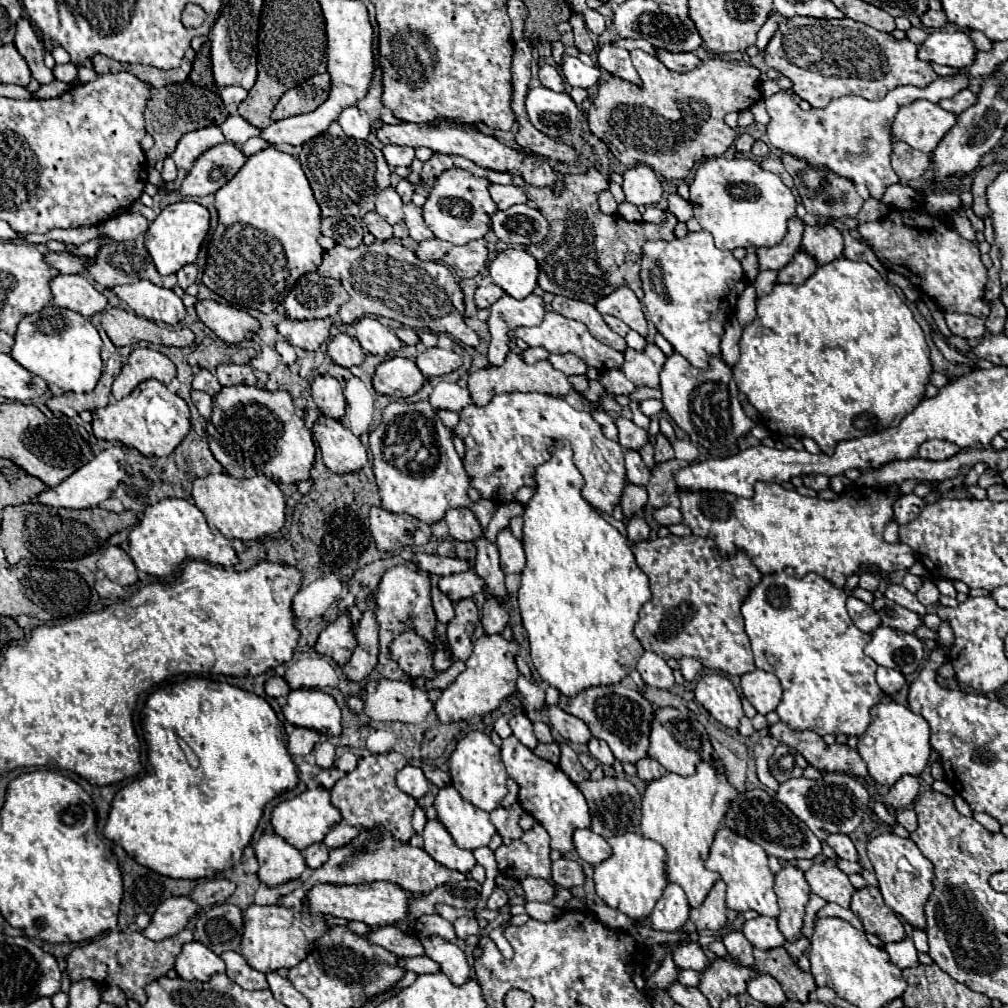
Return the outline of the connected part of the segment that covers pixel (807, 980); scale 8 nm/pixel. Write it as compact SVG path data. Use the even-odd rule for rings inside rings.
M775 947L771 951L755 949L755 967L763 973L773 975L783 987L783 993L789 1001L807 1003L811 991L817 987L813 975L809 971L803 971L783 947Z

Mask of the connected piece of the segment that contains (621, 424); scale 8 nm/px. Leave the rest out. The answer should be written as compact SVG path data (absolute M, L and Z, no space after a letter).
M617 417L615 425L619 429L619 445L623 449L641 449L647 443L647 431L637 427L631 419L627 417Z

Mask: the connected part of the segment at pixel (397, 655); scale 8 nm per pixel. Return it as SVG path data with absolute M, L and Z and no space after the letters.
M413 627L399 633L389 643L389 655L403 669L403 673L413 681L419 677L425 677L427 681L431 681L437 675L437 671L433 667L431 647L423 639L423 635L419 635Z

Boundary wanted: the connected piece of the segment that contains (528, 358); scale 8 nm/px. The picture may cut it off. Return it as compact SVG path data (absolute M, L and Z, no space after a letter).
M529 347L527 351L523 351L521 353L523 355L523 359L525 359L525 363L537 363L537 361L543 361L543 359L547 359L551 353L547 351L547 349L543 349L543 347Z

